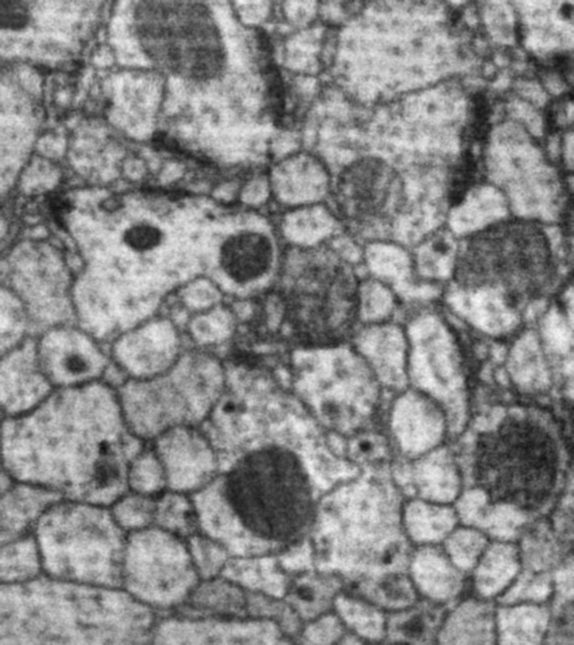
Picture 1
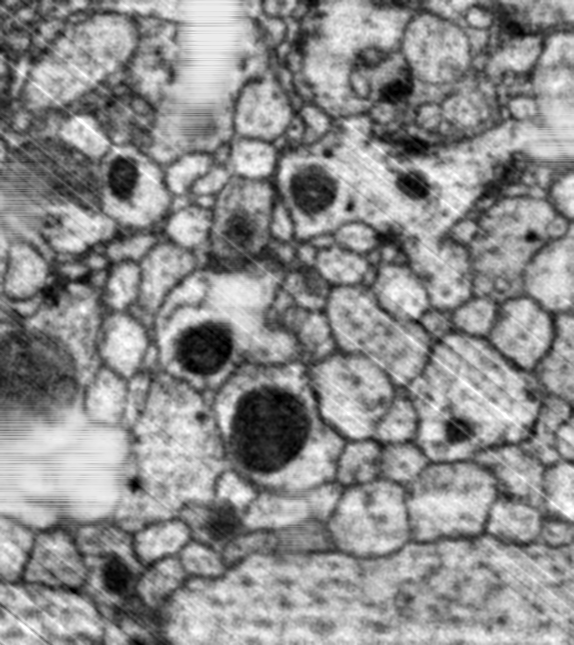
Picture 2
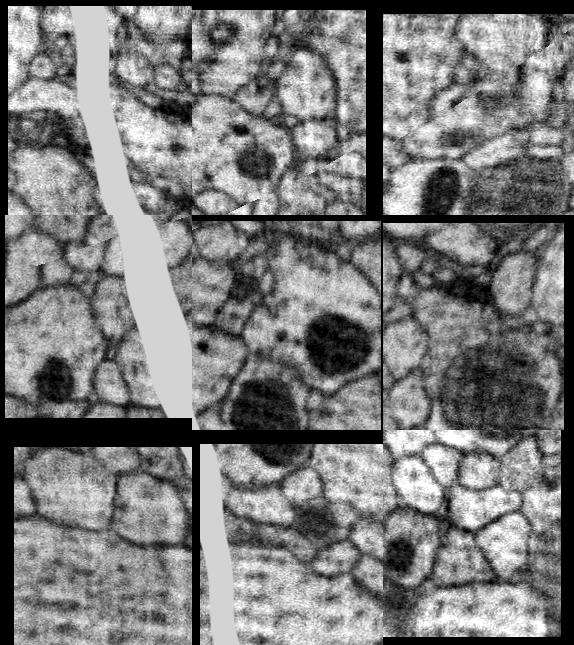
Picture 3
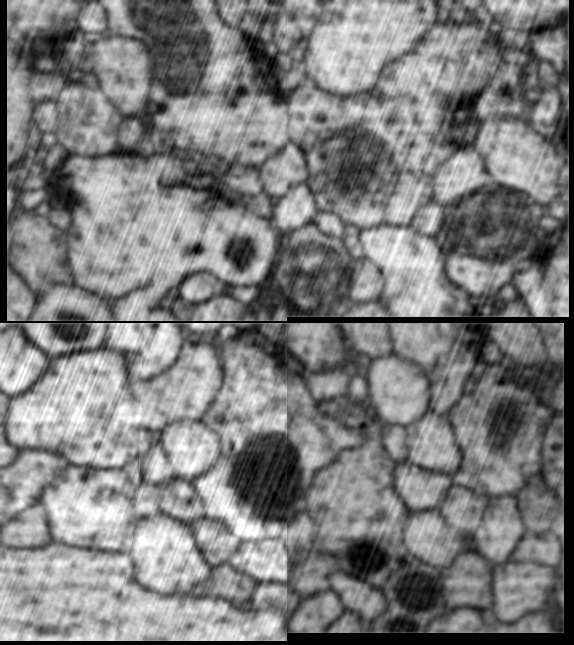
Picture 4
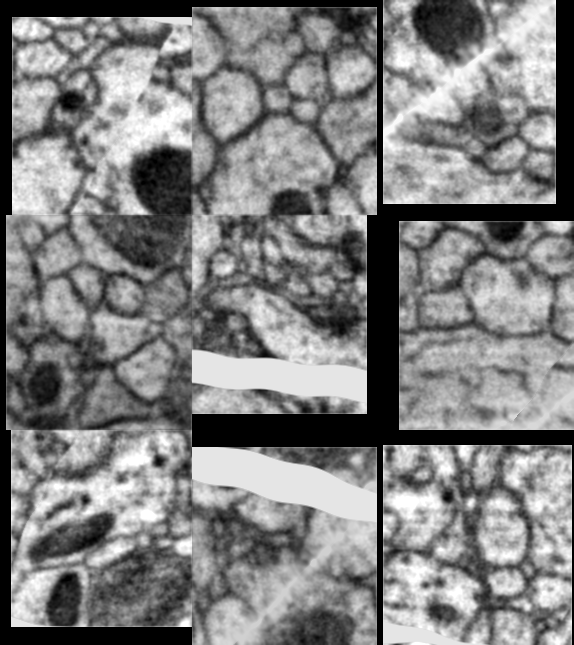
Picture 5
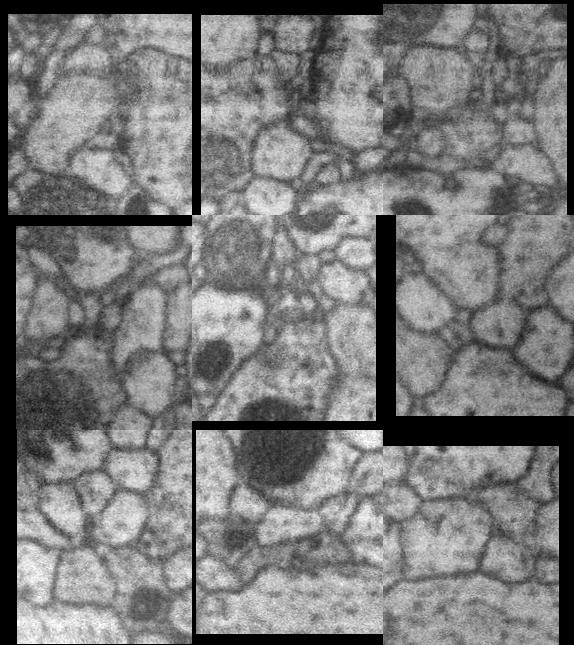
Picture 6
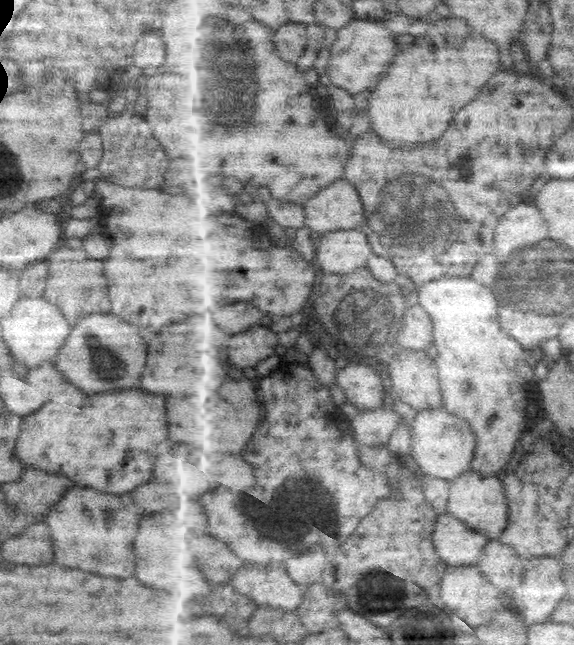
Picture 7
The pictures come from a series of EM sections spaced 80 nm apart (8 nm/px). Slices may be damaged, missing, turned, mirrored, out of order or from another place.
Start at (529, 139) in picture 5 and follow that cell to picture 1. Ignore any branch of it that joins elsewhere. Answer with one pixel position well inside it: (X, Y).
(359, 617)

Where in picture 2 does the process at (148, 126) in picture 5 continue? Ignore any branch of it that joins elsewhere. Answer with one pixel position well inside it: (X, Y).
(211, 322)

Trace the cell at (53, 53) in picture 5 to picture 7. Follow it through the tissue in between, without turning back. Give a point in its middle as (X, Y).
(245, 349)

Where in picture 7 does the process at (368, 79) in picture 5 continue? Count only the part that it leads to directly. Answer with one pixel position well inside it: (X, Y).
(188, 358)

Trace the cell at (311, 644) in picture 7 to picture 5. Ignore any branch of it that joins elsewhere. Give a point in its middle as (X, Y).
(508, 155)

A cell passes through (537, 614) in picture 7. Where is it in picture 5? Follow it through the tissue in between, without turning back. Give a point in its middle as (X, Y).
(125, 294)

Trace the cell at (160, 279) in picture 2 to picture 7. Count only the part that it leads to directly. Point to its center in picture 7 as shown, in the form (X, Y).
(413, 374)

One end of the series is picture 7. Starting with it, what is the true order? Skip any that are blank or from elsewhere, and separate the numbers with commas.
7, 4, 1, 6, 2, 3, 5

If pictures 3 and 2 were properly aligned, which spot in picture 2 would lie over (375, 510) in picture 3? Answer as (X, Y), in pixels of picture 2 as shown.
(161, 502)

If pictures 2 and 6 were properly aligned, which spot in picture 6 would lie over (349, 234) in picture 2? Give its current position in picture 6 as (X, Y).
(350, 245)

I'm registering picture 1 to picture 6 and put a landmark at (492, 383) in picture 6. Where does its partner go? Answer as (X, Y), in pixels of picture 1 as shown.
(74, 415)

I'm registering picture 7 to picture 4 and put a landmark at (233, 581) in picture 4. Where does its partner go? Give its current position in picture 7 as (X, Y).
(235, 599)

